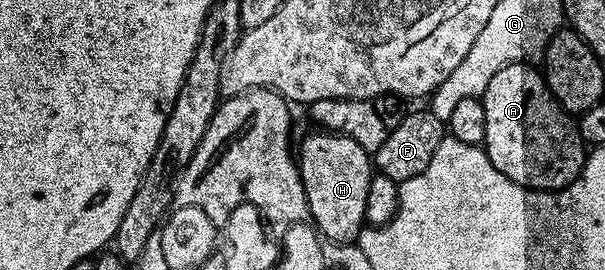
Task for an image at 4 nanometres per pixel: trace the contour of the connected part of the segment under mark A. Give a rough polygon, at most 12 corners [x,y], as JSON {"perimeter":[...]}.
{"perimeter":[[528,63],[483,97],[489,160],[558,192],[585,165],[576,119]]}

